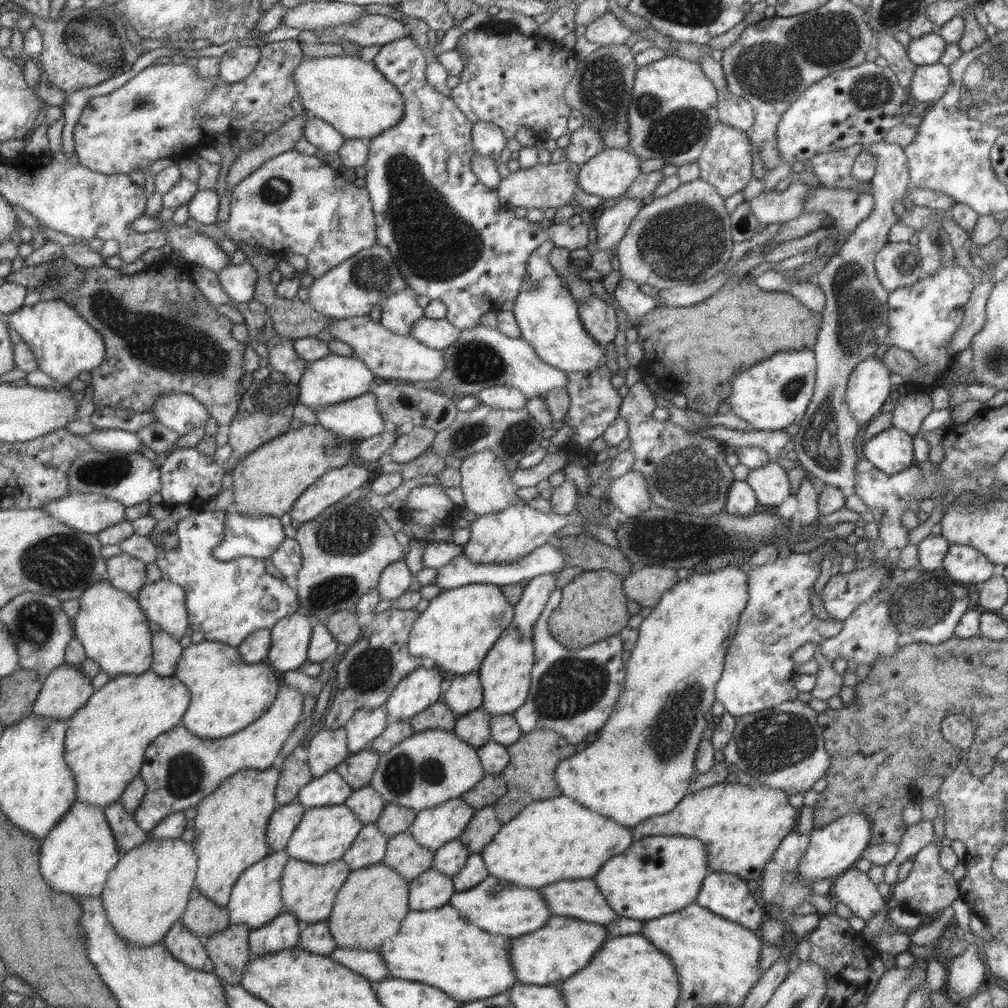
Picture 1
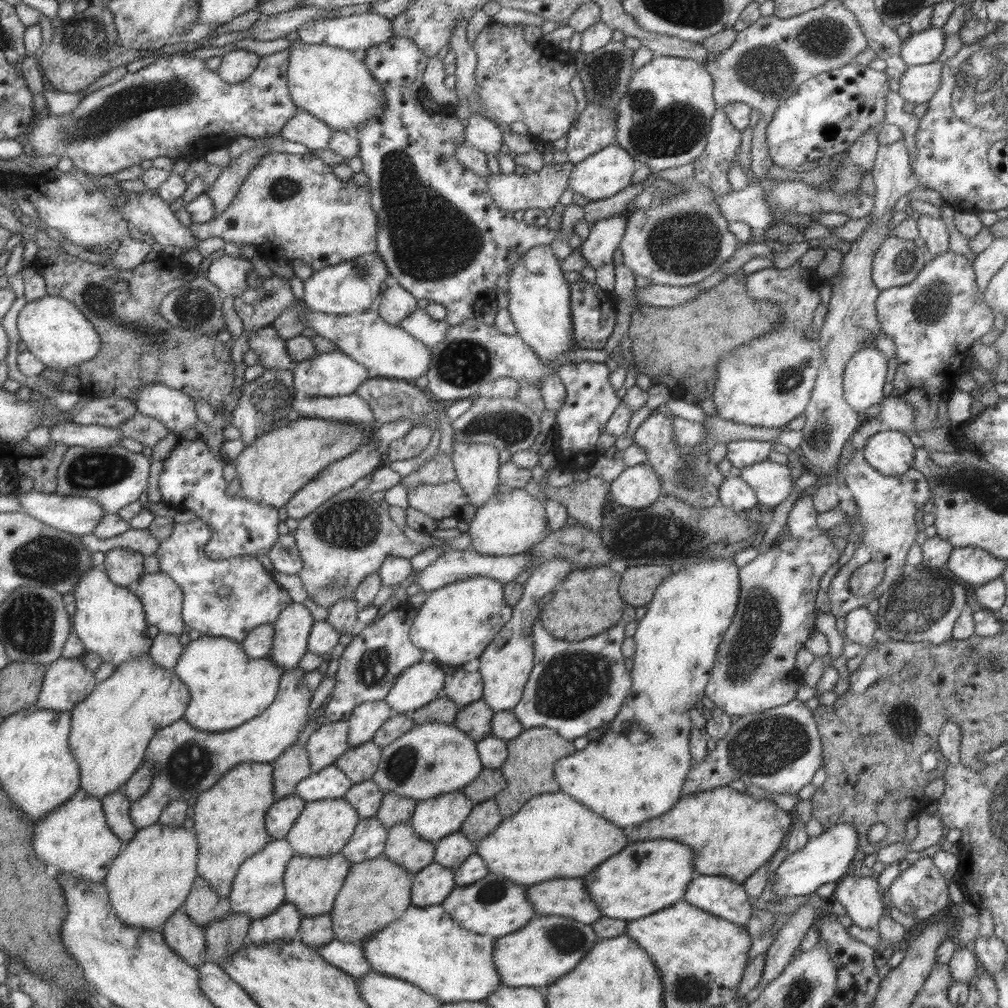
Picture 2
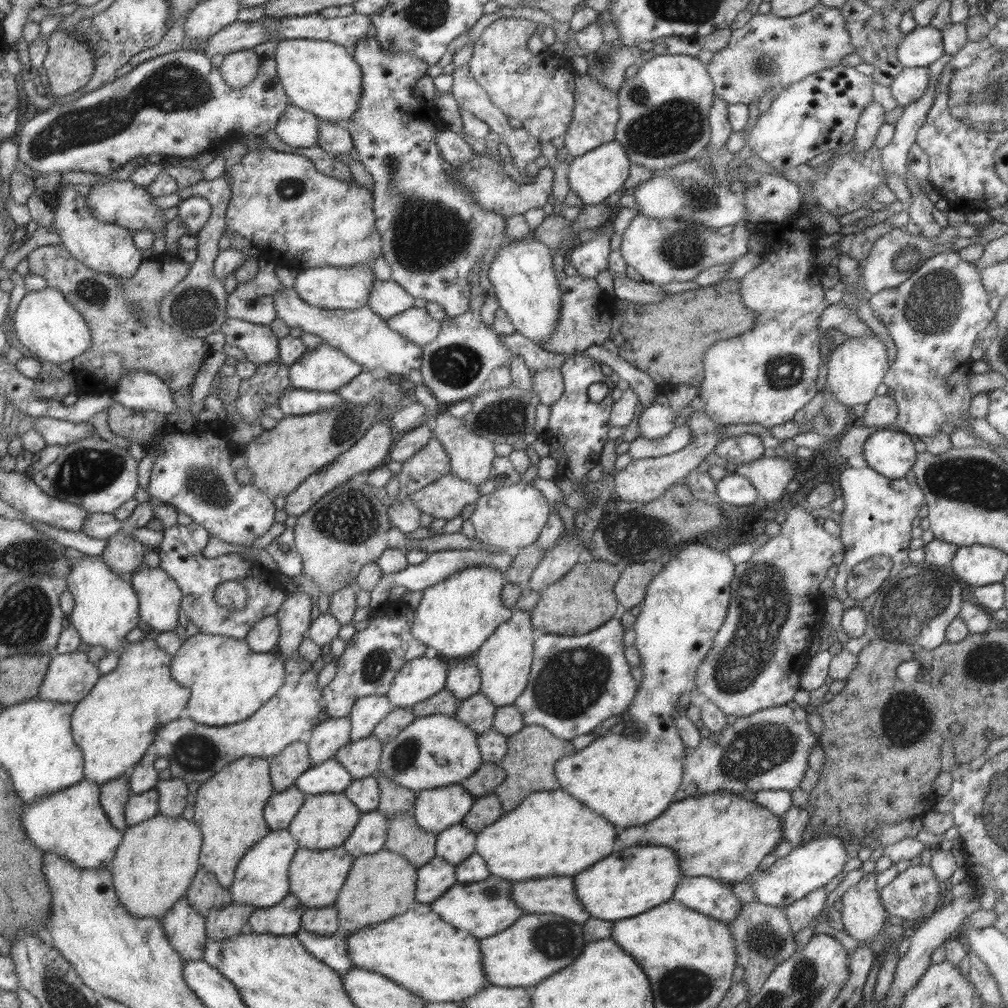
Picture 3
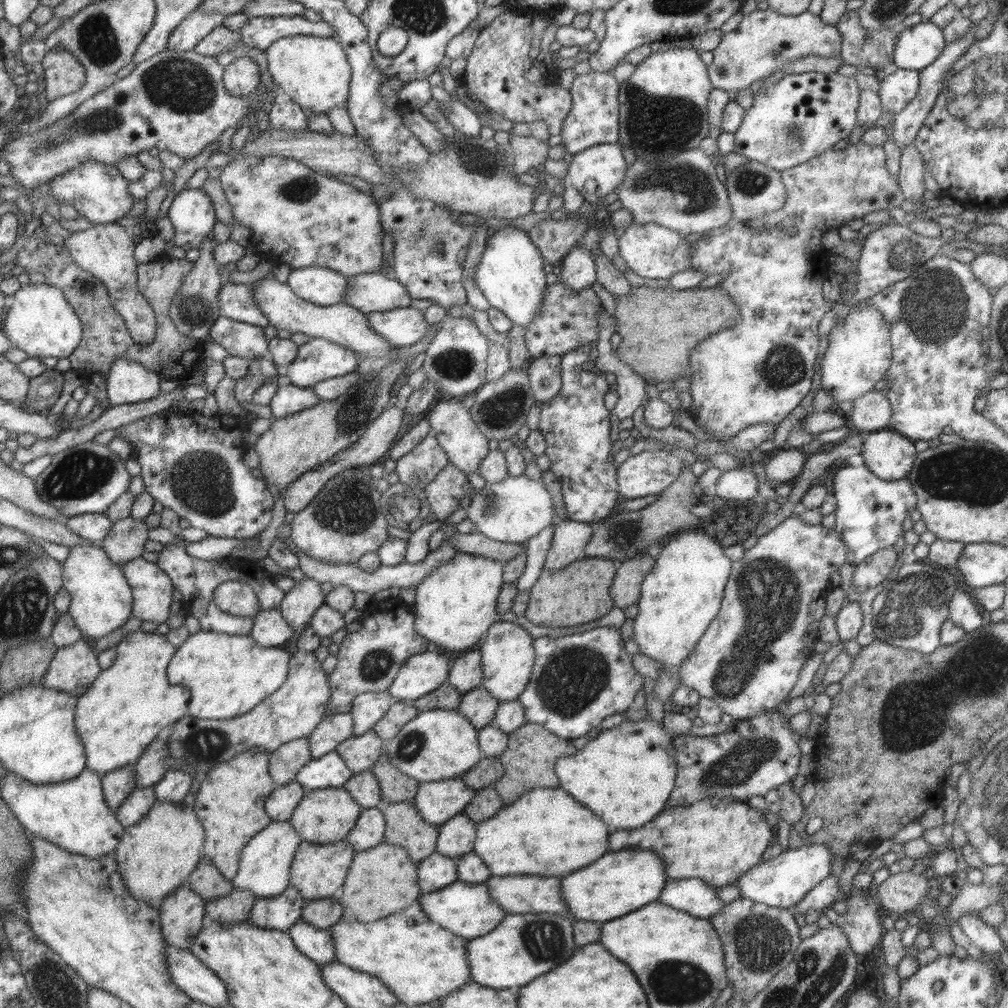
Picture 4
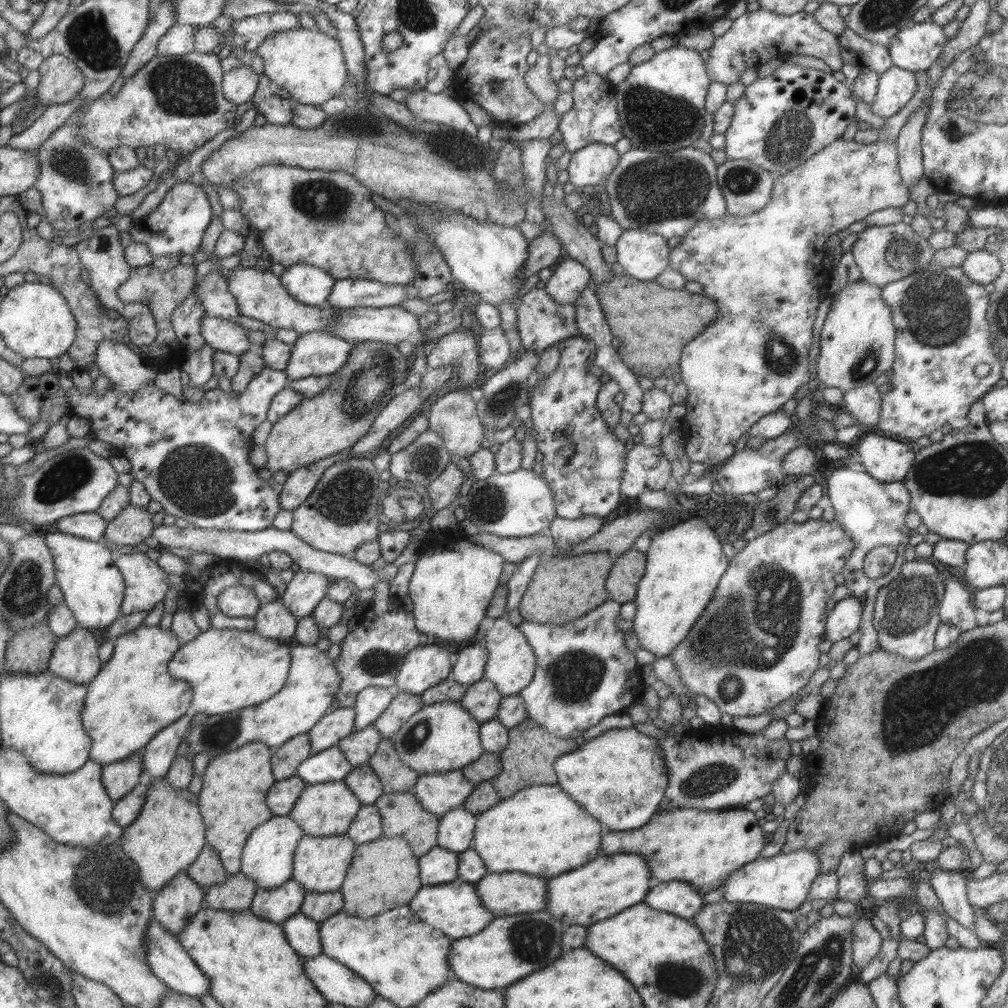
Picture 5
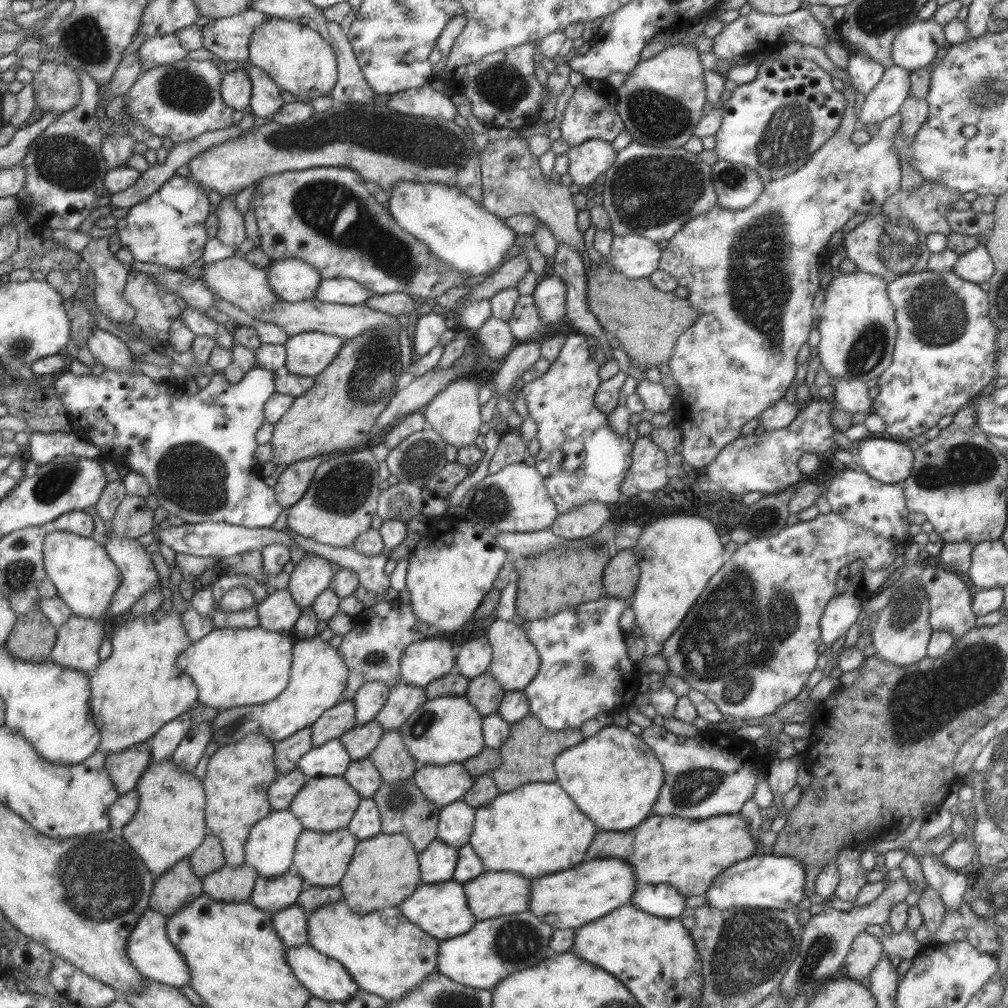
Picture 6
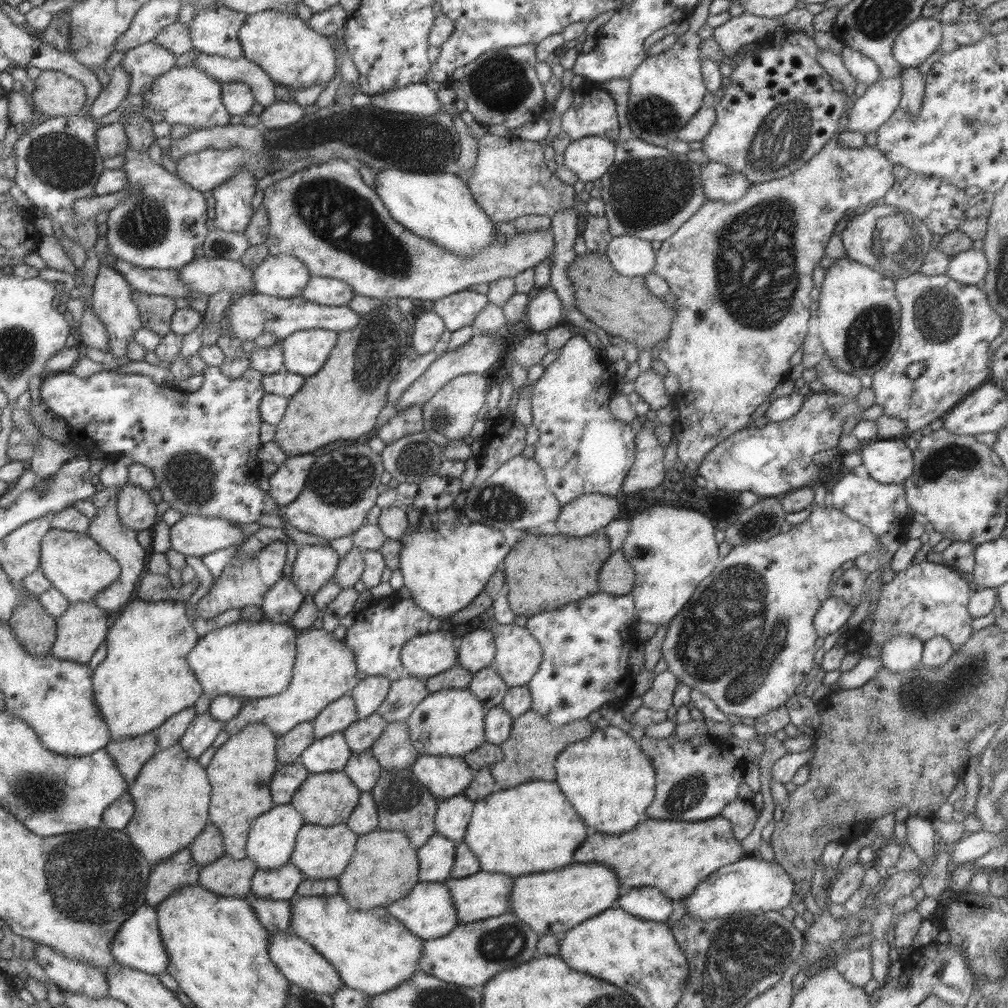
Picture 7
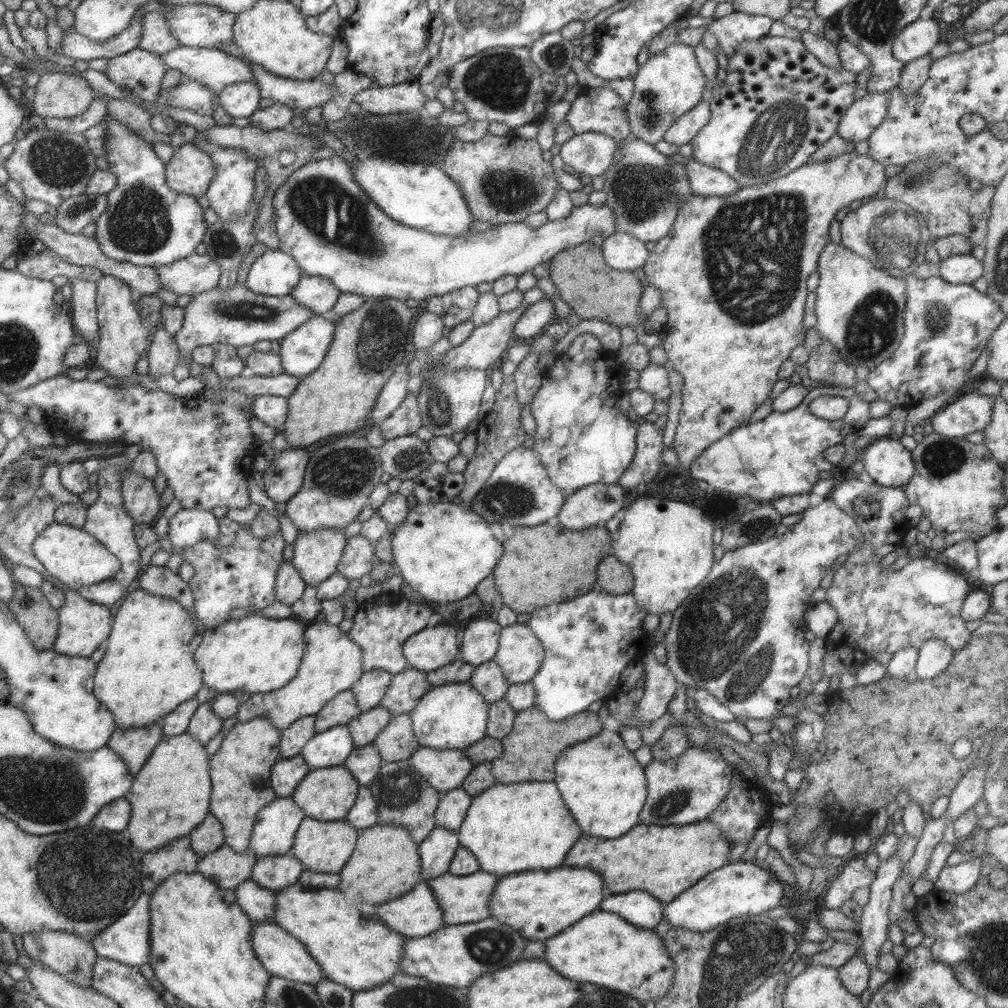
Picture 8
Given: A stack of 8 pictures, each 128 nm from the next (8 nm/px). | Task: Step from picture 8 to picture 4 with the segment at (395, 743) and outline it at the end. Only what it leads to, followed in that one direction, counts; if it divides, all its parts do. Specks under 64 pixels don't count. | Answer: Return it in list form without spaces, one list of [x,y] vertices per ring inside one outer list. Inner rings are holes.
[[[382,752],[369,769],[379,784],[382,803],[411,801],[415,796],[417,780],[401,774],[395,766],[391,766],[385,752]]]

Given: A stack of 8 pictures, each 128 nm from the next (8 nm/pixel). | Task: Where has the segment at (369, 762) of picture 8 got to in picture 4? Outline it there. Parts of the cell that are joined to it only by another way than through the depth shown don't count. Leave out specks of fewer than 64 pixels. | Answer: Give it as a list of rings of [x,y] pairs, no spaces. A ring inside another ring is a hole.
[[[370,769],[363,770],[359,774],[351,773],[342,787],[349,792],[349,796],[361,809],[379,807],[382,804],[379,784]]]

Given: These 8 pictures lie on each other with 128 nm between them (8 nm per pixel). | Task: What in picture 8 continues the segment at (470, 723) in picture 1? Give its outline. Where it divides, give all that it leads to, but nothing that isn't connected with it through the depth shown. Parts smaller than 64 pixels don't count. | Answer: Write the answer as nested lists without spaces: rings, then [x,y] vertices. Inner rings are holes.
[[[493,660],[475,666],[468,682],[487,704],[504,698],[509,686],[501,668]]]

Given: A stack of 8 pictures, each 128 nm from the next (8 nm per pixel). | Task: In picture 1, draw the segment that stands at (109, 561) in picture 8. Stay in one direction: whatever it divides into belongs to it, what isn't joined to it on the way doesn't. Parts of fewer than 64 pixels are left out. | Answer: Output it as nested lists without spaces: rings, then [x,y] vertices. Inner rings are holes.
[[[106,579],[85,590],[77,600],[78,614],[71,620],[73,635],[81,643],[86,658],[95,660],[101,672],[112,678],[121,674],[143,674],[150,668],[148,621],[135,596],[116,590]]]

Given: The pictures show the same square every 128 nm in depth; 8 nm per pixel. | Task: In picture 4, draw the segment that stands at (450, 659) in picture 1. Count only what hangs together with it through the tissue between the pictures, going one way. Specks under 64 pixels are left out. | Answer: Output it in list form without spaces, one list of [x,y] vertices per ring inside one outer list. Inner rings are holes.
[[[455,550],[454,558],[442,563],[432,574],[415,586],[415,602],[411,605],[414,632],[433,642],[438,648],[467,650],[477,644],[479,638],[495,622],[517,622],[511,612],[497,613],[496,599],[502,582],[503,563],[491,558],[472,556]]]

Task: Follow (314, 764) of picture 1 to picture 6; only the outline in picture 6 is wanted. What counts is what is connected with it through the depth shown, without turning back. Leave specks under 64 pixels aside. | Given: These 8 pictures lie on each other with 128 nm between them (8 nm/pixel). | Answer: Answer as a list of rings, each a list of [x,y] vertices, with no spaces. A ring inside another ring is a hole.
[[[339,701],[335,706],[325,710],[311,725],[313,746],[321,746],[356,725],[355,705],[351,701]]]

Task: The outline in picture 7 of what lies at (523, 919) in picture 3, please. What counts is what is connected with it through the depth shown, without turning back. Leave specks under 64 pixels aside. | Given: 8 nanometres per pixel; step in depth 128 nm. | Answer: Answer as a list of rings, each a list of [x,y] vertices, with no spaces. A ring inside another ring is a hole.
[[[515,913],[460,923],[441,938],[423,940],[423,950],[417,960],[417,970],[443,982],[457,986],[480,988],[497,972],[515,968],[537,956],[535,944],[540,936],[515,917]]]

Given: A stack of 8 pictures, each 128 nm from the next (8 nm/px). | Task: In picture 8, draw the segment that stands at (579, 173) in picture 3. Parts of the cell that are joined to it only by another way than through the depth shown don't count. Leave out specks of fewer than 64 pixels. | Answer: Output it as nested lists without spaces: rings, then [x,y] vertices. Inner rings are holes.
[[[593,131],[573,135],[559,153],[566,169],[584,180],[601,176],[613,163],[617,142]]]

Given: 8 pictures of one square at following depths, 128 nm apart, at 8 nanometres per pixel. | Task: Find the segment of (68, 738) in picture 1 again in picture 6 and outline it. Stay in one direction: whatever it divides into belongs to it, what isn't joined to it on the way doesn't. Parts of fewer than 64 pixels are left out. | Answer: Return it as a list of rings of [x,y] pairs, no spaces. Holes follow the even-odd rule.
[[[160,608],[155,612],[138,618],[125,618],[109,630],[111,643],[110,655],[97,664],[97,668],[89,675],[91,718],[97,726],[99,736],[99,752],[105,755],[121,752],[141,742],[147,742],[166,722],[191,710],[197,705],[197,690],[189,674],[175,666],[175,659],[189,645],[191,640],[185,637],[180,624],[180,614],[175,608],[167,612]]]

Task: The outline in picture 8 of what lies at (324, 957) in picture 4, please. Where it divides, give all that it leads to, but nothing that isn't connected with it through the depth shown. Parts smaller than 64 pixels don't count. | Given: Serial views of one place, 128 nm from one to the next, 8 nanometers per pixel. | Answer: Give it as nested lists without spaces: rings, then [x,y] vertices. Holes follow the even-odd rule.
[[[250,878],[241,882],[234,890],[235,898],[241,911],[254,922],[263,922],[266,919],[273,919],[275,912],[274,891],[261,888]]]

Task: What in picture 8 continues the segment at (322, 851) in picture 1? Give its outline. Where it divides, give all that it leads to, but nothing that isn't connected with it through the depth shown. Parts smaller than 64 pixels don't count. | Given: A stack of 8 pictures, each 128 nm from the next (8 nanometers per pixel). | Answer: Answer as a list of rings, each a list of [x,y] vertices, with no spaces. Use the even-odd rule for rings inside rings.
[[[329,766],[329,768],[310,769],[295,786],[291,800],[295,802],[304,816],[315,818],[319,821],[333,821],[345,818],[347,811],[356,799],[358,782],[351,776],[351,773],[344,767]]]

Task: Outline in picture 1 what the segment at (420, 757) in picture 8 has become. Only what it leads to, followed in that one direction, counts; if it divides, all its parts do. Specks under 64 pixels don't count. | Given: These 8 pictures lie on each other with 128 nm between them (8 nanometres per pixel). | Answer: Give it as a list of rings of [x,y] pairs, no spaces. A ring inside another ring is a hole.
[[[461,797],[449,798],[449,800],[433,806],[433,808],[419,810],[415,814],[407,833],[419,846],[434,851],[437,848],[441,848],[443,844],[447,844],[449,840],[458,839],[473,814],[474,808],[471,808]]]

